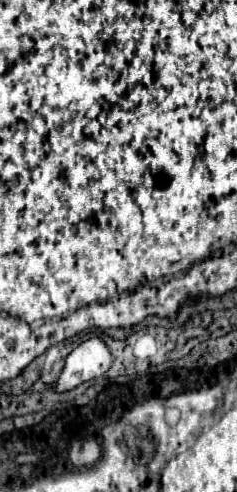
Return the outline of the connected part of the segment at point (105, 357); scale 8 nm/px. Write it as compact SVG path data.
M89 338L71 350L65 360L59 378L51 384L53 392L69 392L75 386L103 376L113 364L109 346L101 338Z

